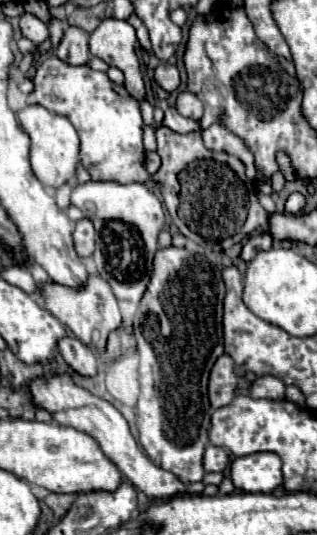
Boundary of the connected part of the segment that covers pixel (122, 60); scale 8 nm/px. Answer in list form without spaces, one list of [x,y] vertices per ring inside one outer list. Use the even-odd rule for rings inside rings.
[[[104,19],[90,37],[90,53],[124,73],[124,87],[138,101],[144,101],[146,87],[136,57],[136,31],[128,21]]]

